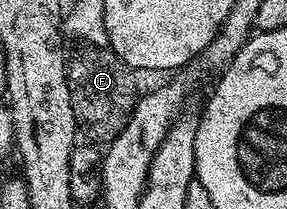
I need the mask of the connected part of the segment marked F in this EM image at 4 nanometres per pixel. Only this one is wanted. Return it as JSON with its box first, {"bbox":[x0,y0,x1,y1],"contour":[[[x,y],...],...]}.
{"bbox":[66,45,140,145],"contour":[[[86,45],[78,56],[69,60],[66,68],[72,109],[81,134],[98,145],[109,145],[124,129],[140,98],[138,79],[133,67],[106,45]]]}

